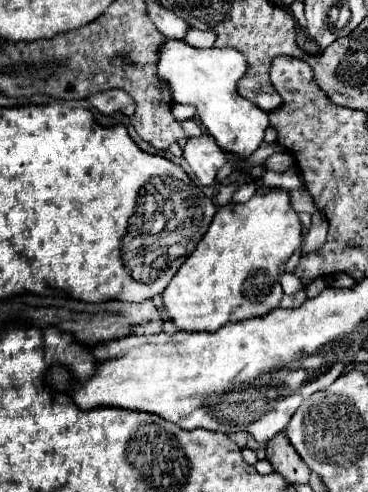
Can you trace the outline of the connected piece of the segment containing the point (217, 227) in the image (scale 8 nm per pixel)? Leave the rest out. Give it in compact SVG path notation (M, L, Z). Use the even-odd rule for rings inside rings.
M275 189L271 193L265 193L265 195L253 195L247 203L243 205L225 205L223 209L217 211L219 215L215 215L213 223L209 225L207 233L203 235L203 239L199 241L199 245L195 247L195 251L187 257L187 261L179 267L179 271L173 275L171 283L167 285L167 291L163 291L163 307L165 311L169 313L171 321L181 329L181 331L217 331L219 327L223 327L225 323L231 323L231 321L243 321L243 319L249 319L249 317L263 317L267 315L267 311L279 307L279 301L283 297L283 291L281 291L281 275L285 273L285 263L287 259L295 253L295 249L301 247L303 239L301 239L301 221L297 217L297 213L291 209L289 205L289 195L287 191L281 191L281 189Z

